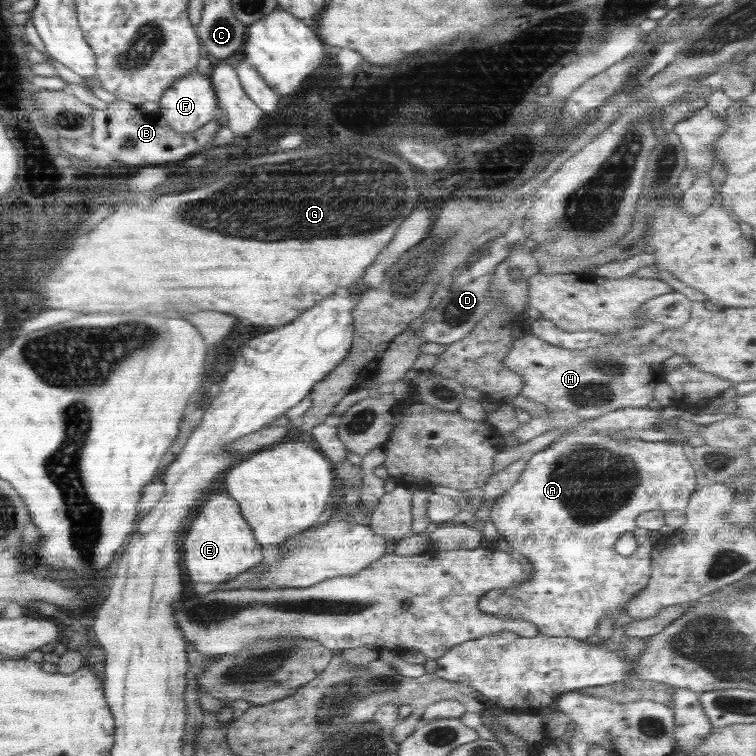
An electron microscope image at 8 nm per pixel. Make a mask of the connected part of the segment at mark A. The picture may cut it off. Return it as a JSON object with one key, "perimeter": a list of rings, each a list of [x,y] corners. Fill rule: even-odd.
{"perimeter":[[[585,430],[581,434],[570,434],[564,436],[558,441],[554,441],[546,449],[532,455],[526,463],[525,469],[519,474],[518,480],[508,489],[503,492],[492,505],[489,513],[489,519],[494,522],[499,536],[502,536],[508,546],[512,548],[514,556],[524,556],[534,572],[529,576],[530,580],[520,583],[517,587],[506,587],[505,589],[495,588],[489,590],[483,597],[479,598],[478,608],[488,614],[492,614],[500,619],[520,619],[530,623],[536,627],[538,634],[548,637],[570,637],[574,639],[586,639],[596,634],[598,623],[604,616],[611,617],[615,620],[616,627],[625,621],[622,615],[623,604],[630,602],[641,590],[646,588],[651,575],[651,550],[654,544],[650,543],[651,531],[643,528],[638,528],[635,525],[636,518],[643,512],[660,509],[661,511],[682,510],[688,506],[690,495],[698,488],[699,474],[692,462],[684,454],[683,446],[680,443],[649,442],[640,439],[628,439],[628,441],[614,441],[609,439],[606,434],[596,434],[589,430]],[[627,532],[634,533],[638,543],[636,552],[630,556],[622,556],[614,550],[616,540]]]}

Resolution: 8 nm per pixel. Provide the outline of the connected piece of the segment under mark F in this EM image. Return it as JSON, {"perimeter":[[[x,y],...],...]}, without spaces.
{"perimeter":[[[197,70],[185,74],[167,86],[159,98],[160,113],[172,130],[178,134],[192,134],[197,128],[214,119],[214,110],[218,102],[217,94],[211,85],[211,79]]]}

